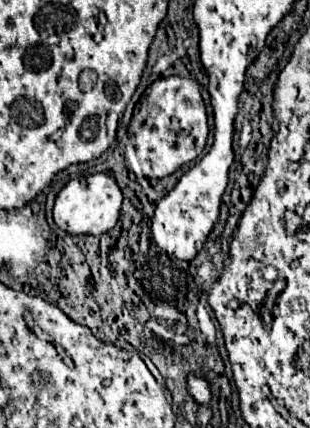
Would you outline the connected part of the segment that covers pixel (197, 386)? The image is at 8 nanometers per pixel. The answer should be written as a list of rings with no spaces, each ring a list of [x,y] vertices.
[[[189,375],[187,377],[187,385],[189,385],[189,393],[195,397],[195,401],[207,405],[209,399],[211,399],[211,391],[209,391],[209,383],[201,377],[195,377],[195,375]]]

